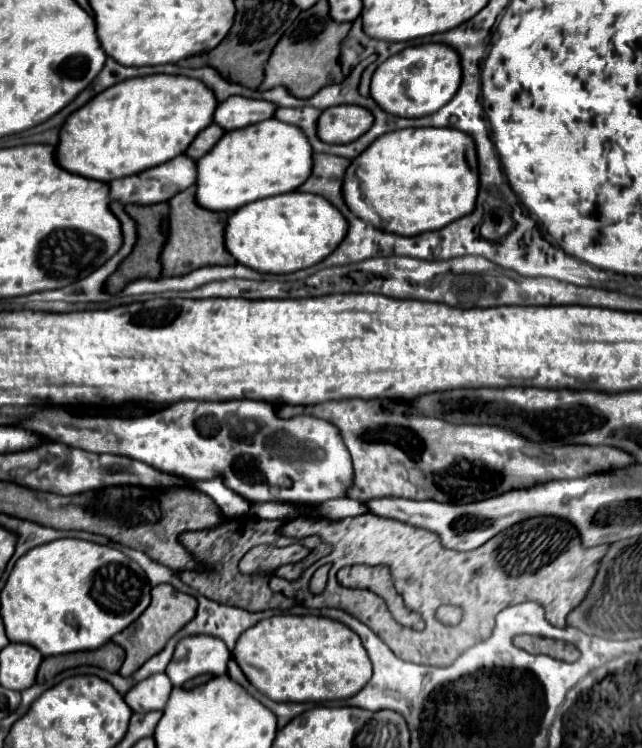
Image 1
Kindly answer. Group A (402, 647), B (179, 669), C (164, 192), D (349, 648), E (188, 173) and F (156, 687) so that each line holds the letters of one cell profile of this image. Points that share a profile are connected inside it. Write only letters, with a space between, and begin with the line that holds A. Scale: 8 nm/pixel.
A
B
C E
D
F

